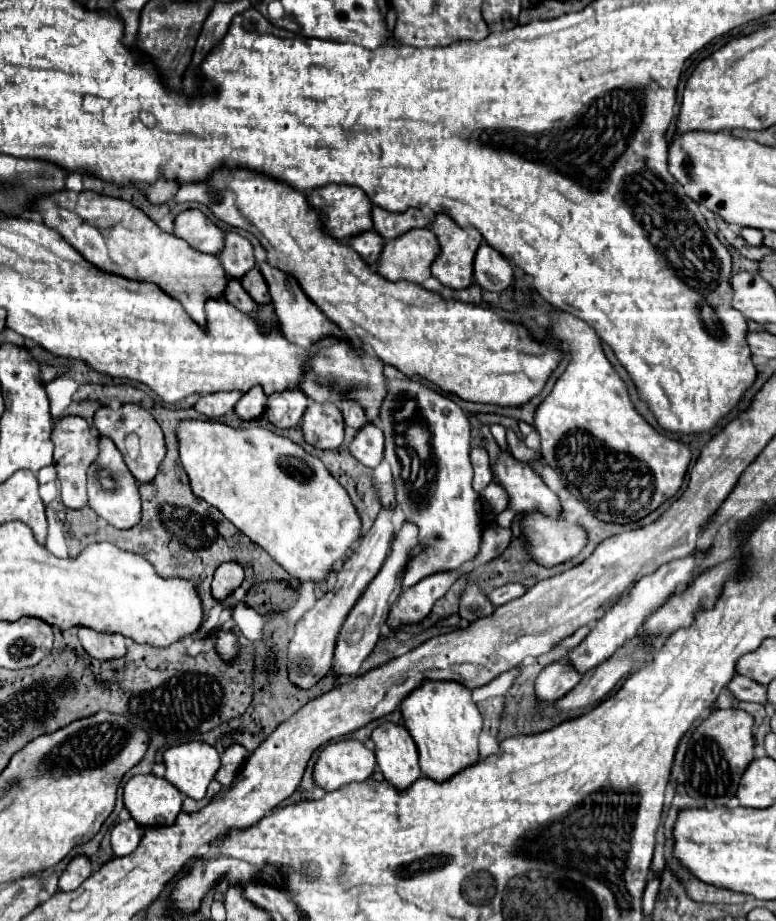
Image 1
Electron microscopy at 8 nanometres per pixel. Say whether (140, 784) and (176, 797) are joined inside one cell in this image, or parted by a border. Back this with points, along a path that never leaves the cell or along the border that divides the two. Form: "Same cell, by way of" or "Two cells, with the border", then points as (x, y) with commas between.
Same cell, by way of (160, 809), (177, 798)

